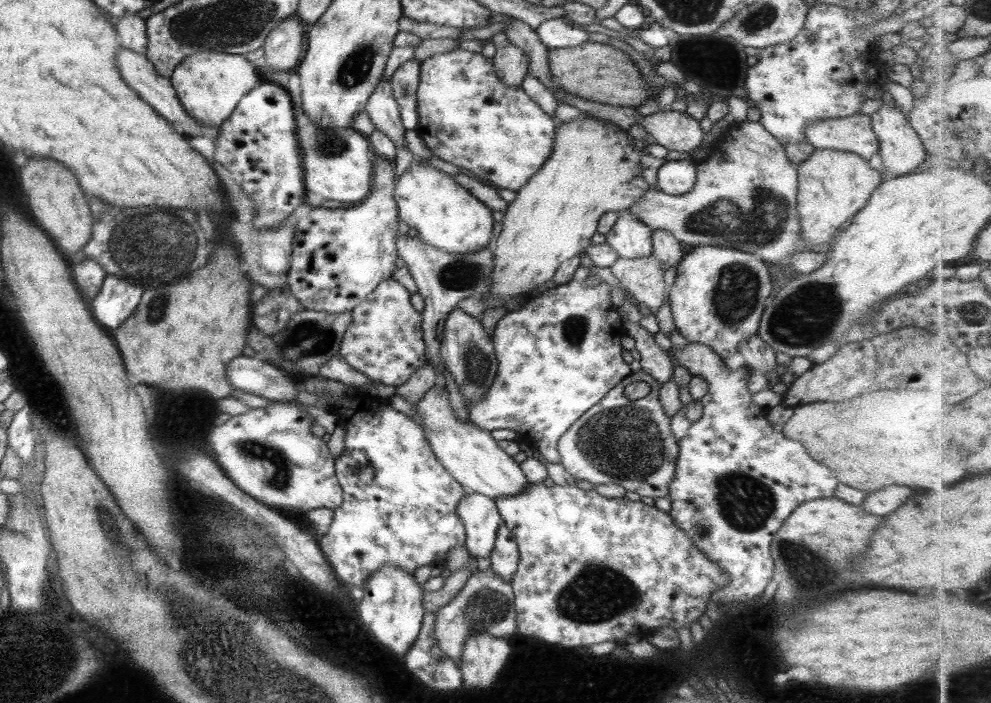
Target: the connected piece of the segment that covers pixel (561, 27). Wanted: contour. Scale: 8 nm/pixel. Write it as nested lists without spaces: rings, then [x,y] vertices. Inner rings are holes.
[[[561,18],[544,20],[534,31],[547,48],[569,48],[587,41],[587,30],[569,25]]]

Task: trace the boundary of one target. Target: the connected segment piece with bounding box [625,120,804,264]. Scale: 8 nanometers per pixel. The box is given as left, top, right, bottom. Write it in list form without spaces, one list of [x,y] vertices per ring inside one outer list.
[[[743,121],[740,123],[733,123],[729,125],[722,133],[720,139],[708,152],[707,156],[696,162],[696,181],[689,192],[684,195],[668,195],[661,191],[652,191],[647,189],[647,192],[641,198],[628,208],[628,213],[633,217],[637,217],[644,225],[647,225],[651,230],[665,229],[669,234],[673,235],[679,242],[684,242],[690,246],[721,246],[730,247],[733,250],[746,251],[753,254],[764,262],[771,262],[775,264],[784,263],[785,260],[796,252],[804,250],[804,244],[800,237],[800,218],[796,211],[796,194],[797,194],[797,173],[796,165],[794,165],[787,157],[784,151],[784,146],[779,144],[771,134],[763,128],[759,121]]]

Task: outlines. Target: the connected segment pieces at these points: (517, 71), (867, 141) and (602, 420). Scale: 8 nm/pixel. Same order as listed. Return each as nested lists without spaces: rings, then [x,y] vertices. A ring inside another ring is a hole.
[[[509,41],[505,46],[495,49],[492,57],[495,74],[505,86],[520,86],[521,79],[528,72],[528,64],[525,52]]]
[[[855,114],[848,117],[814,120],[804,128],[805,141],[815,149],[844,150],[858,154],[868,160],[871,154],[878,152],[878,141],[872,131],[868,115]]]
[[[639,370],[632,372],[618,382],[613,389],[599,400],[597,405],[590,406],[556,442],[559,453],[559,463],[575,480],[585,480],[593,486],[596,484],[618,484],[625,491],[636,492],[640,497],[659,498],[667,494],[667,485],[673,478],[677,456],[677,439],[670,431],[669,416],[665,416],[658,398],[660,385],[651,376]],[[631,382],[645,382],[651,390],[647,396],[639,400],[629,401],[623,395],[623,390]]]

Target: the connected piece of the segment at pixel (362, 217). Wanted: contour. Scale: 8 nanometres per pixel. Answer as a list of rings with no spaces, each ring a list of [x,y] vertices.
[[[371,152],[373,166],[372,191],[359,205],[347,210],[341,208],[313,207],[305,216],[296,220],[291,241],[291,256],[288,258],[286,284],[291,294],[304,309],[331,314],[350,311],[357,306],[378,284],[391,277],[397,260],[396,236],[398,208],[393,198],[395,174],[390,160],[375,157]]]

